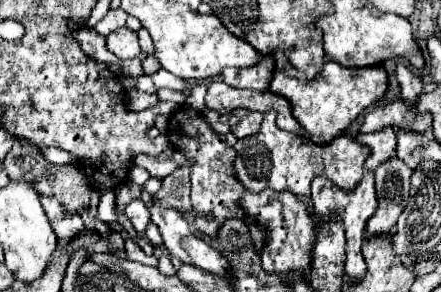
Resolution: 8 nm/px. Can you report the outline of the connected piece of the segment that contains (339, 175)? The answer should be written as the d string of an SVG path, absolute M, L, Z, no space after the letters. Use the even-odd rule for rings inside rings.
M274 110L264 114L264 122L258 134L238 140L234 148L238 152L234 162L236 176L250 192L262 192L270 188L276 192L290 190L296 196L310 196L310 184L316 176L324 176L344 192L352 192L358 186L358 180L362 180L362 166L370 156L368 146L348 136L338 136L330 144L318 146L306 136L280 130L276 126Z

